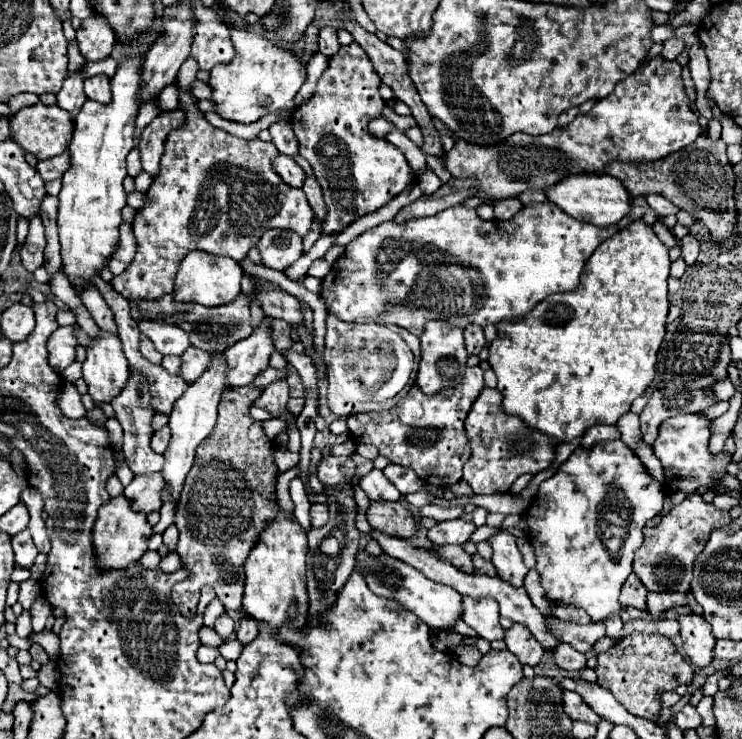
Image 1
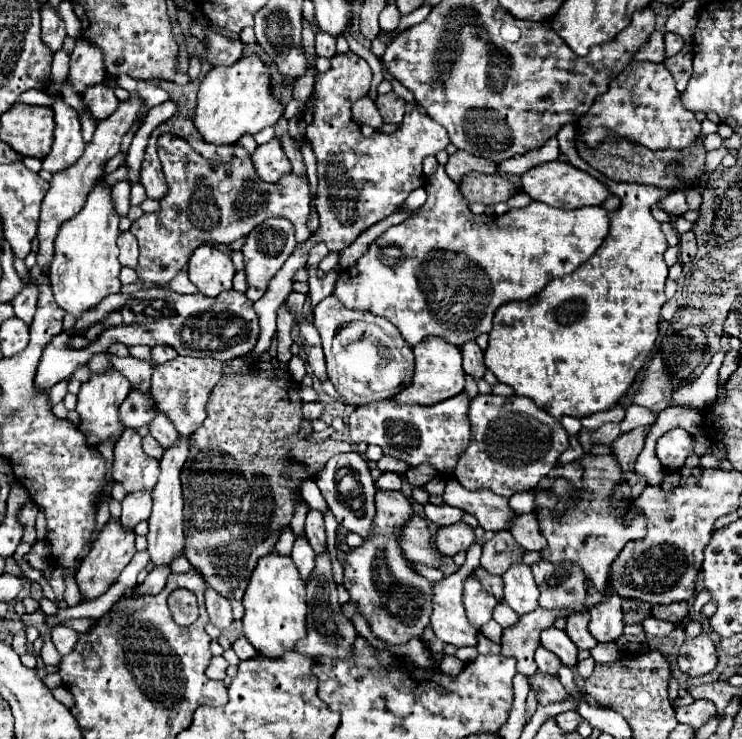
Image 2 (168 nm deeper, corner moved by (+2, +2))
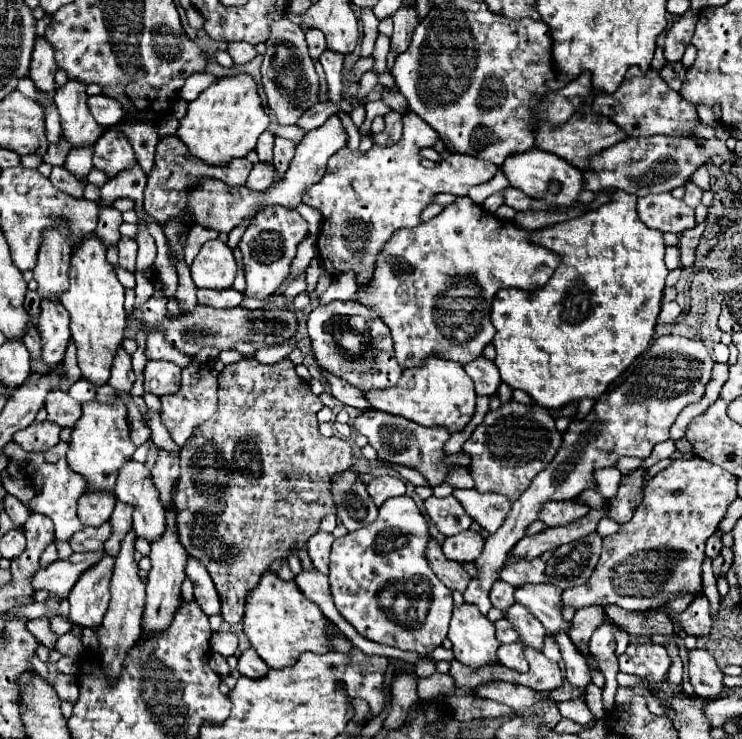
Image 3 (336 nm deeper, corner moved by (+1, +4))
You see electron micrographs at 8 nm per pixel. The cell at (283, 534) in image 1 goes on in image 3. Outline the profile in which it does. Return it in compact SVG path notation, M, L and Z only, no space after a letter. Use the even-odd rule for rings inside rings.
M271 569L261 575L257 587L251 589L247 595L243 633L251 641L251 647L257 651L257 655L271 669L283 669L287 665L293 665L305 651L327 653L329 641L325 633L325 623L327 619L317 603L307 599L295 585L295 581L283 581Z

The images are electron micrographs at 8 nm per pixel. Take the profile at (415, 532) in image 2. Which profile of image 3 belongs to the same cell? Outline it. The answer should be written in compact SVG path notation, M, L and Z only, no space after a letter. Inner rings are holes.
M429 537L429 541L427 541L427 563L429 563L429 567L433 569L433 573L449 587L449 589L457 589L457 591L465 591L465 587L467 587L467 583L469 583L469 575L463 571L463 567L461 567L461 563L457 563L457 561L451 561L451 559L447 559L445 555L443 555L443 551L441 551L441 545L433 539L433 537Z

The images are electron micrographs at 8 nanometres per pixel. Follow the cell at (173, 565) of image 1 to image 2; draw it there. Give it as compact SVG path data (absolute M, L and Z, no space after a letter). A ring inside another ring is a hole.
M154 567L152 573L148 573L148 577L144 579L144 583L138 583L134 587L136 591L132 591L132 595L158 595L166 585L168 575L170 575L170 569Z

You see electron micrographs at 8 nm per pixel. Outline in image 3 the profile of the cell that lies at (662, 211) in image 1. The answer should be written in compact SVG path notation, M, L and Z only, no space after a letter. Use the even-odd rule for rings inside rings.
M689 183L683 201L685 201L685 205L689 205L691 209L695 209L695 207L701 203L701 195L703 195L703 191L701 191L695 183Z

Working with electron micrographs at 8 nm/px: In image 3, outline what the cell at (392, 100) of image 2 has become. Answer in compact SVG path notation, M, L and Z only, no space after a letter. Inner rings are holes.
M389 111L385 117L385 131L379 133L379 135L373 135L373 143L379 143L379 145L393 145L401 139L403 135L403 115L397 113L397 111Z

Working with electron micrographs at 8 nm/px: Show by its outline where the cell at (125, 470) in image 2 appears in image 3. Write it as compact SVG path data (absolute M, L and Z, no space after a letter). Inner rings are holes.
M127 459L119 469L115 495L119 501L133 507L133 527L137 537L155 541L155 537L163 533L163 505L159 501L159 489L153 483L147 463Z

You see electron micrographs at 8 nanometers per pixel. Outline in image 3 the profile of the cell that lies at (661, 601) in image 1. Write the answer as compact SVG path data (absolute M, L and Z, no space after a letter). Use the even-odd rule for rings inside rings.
M697 595L683 613L667 611L669 619L677 619L677 623L685 629L687 635L707 635L711 631L711 611L709 599L705 595Z

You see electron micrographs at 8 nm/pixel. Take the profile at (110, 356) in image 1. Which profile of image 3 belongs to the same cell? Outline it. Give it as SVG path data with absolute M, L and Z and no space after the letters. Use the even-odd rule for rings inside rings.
M115 397L113 405L99 403L97 399L87 401L81 405L83 415L73 427L71 443L67 451L67 463L73 467L73 471L81 473L87 479L87 489L101 491L109 489L113 491L117 469L135 453L135 445L129 439L129 425L127 425L127 407L125 403Z

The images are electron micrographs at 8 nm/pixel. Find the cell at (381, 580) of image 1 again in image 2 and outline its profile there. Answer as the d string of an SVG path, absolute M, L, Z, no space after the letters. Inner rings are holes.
M476 527L474 533L476 533L476 539L478 541L476 541L476 545L470 547L470 551L466 555L464 567L460 567L454 575L448 575L442 583L434 585L432 629L434 629L434 633L436 633L438 639L442 639L444 643L452 643L454 647L468 647L468 645L476 645L478 643L478 639L476 639L478 637L478 627L468 621L466 611L464 611L464 601L462 601L462 597L464 597L464 579L472 573L474 567L478 567L478 561L480 561L480 555L482 555L482 543L480 543L480 539L484 535L484 529L482 527Z

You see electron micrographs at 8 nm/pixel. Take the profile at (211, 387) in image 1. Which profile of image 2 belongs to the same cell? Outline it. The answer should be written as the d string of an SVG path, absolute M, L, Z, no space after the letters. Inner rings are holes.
M180 437L180 441L164 451L164 457L160 459L160 481L152 491L154 509L148 519L150 533L148 533L148 553L154 567L170 567L170 563L184 553L184 499L182 499L182 485L180 485L180 471L184 461L188 459L188 445L190 437Z

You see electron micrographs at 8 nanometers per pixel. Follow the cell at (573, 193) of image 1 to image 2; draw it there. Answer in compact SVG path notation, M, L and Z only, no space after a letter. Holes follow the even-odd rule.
M560 159L528 169L520 177L520 181L522 181L522 191L526 195L530 195L532 201L540 201L540 203L560 207L560 209L580 209L586 205L602 205L606 201L606 197L610 195L610 191L604 183L600 183L592 175L572 167L568 161L560 161Z

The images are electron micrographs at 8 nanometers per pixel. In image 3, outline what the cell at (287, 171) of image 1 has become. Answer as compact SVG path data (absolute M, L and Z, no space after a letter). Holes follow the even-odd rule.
M259 161L253 165L253 171L247 179L249 187L255 189L255 191L263 191L267 189L273 181L277 179L277 169L273 163L265 163L265 161Z

